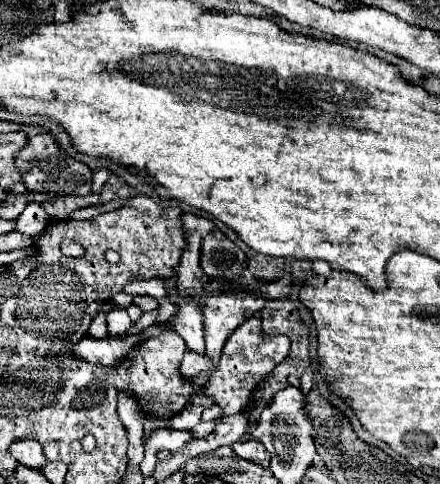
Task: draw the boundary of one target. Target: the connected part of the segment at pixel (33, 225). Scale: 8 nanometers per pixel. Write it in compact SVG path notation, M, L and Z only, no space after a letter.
M30 202L16 220L16 232L26 234L26 236L36 236L40 234L40 230L46 228L48 220L50 216L44 212L44 208L36 202Z

